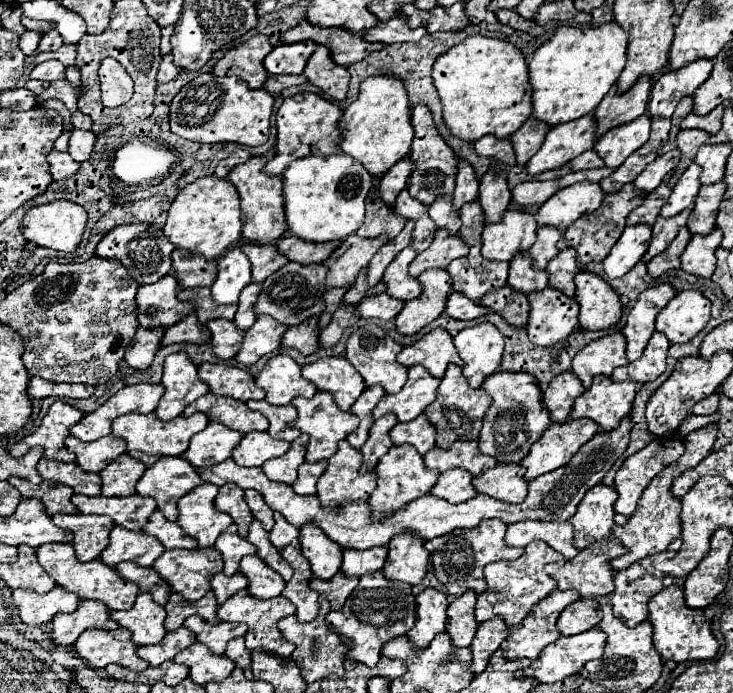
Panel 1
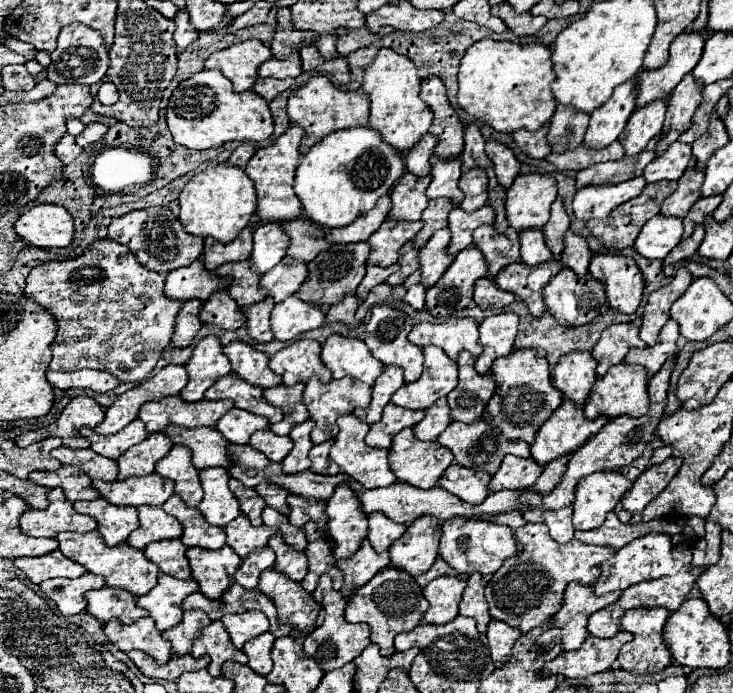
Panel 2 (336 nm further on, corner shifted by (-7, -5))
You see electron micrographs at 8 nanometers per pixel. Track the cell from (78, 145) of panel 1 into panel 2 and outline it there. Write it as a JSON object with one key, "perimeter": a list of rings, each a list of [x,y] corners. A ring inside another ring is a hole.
{"perimeter":[[[90,123],[90,125],[86,125],[86,129],[76,137],[76,143],[78,143],[80,147],[88,147],[88,145],[92,145],[92,143],[100,141],[100,139],[104,137],[104,133],[106,133],[106,131],[108,131],[108,127],[106,127],[106,125]]]}

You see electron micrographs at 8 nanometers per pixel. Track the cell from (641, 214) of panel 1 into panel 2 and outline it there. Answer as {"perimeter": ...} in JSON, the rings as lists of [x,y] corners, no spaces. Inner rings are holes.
{"perimeter":[[[692,159],[684,171],[684,175],[678,179],[678,189],[674,195],[666,197],[666,201],[662,203],[660,215],[668,215],[668,217],[684,217],[688,213],[688,209],[700,199],[700,185],[704,181],[704,173],[696,171],[696,161]]]}

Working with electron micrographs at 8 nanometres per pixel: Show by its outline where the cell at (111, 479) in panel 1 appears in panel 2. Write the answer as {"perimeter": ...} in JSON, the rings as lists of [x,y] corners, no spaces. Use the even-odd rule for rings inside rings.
{"perimeter":[[[152,433],[142,443],[130,447],[120,459],[118,459],[118,479],[128,477],[144,477],[154,473],[156,465],[168,451],[172,449],[170,439],[164,433]]]}

